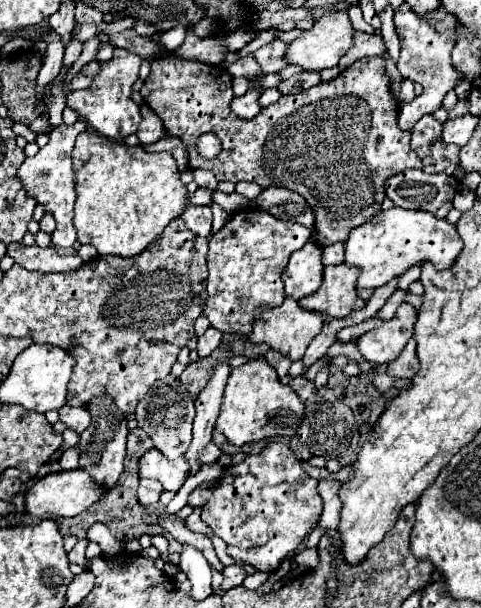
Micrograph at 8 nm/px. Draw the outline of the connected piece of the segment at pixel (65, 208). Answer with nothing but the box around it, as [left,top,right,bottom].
[18,121,86,247]

